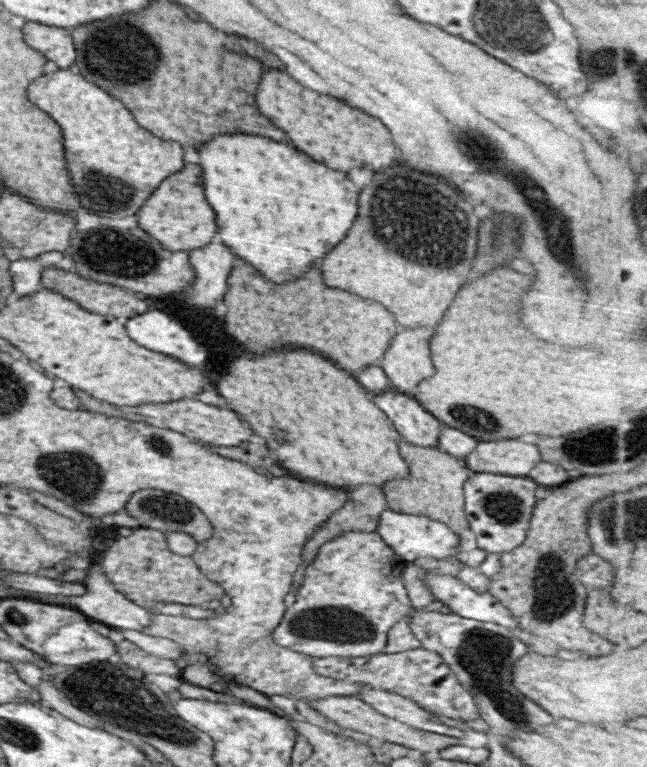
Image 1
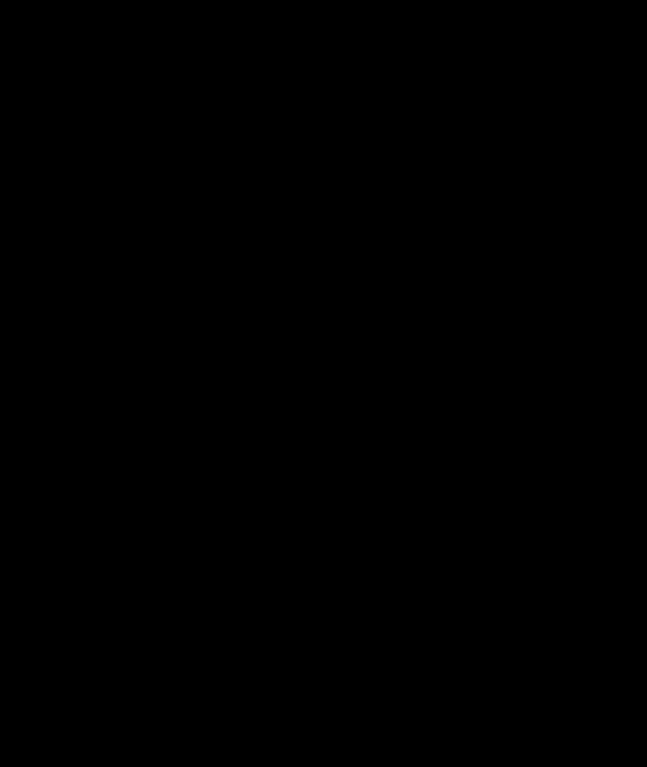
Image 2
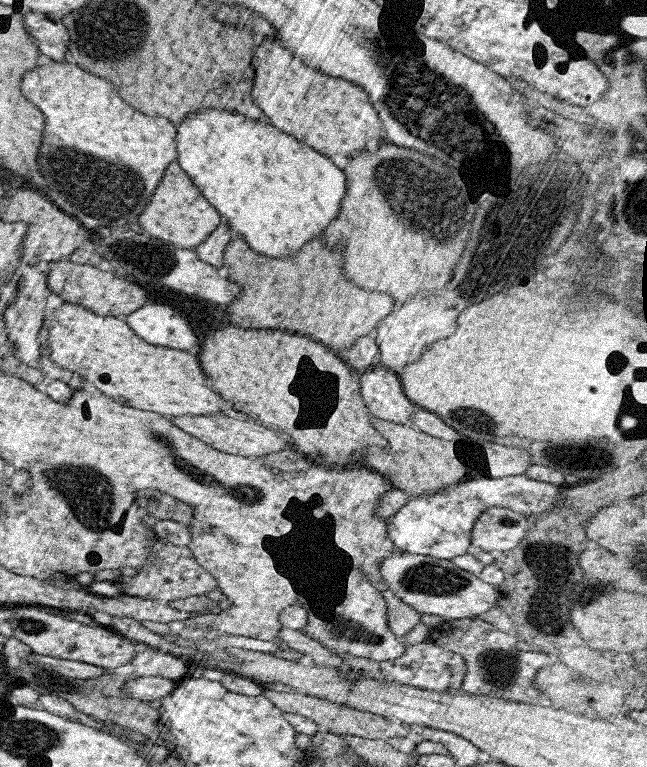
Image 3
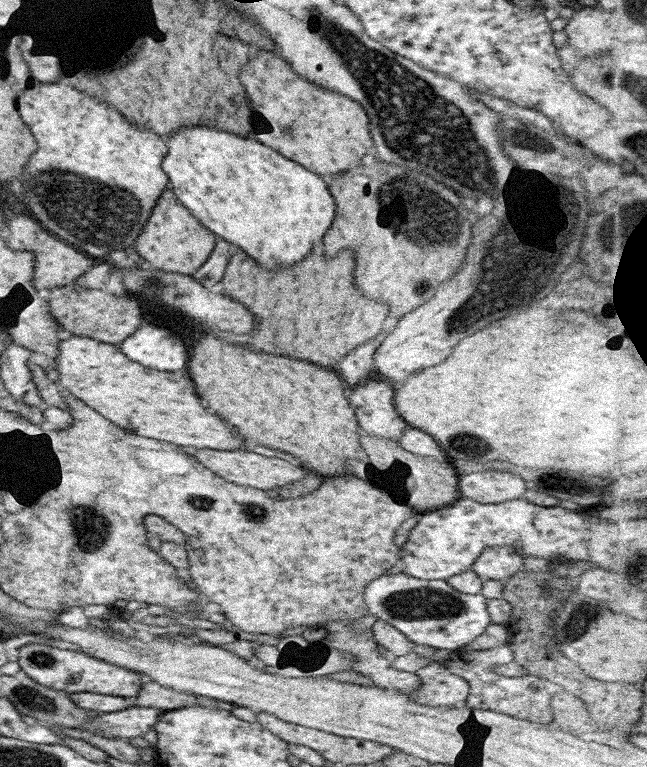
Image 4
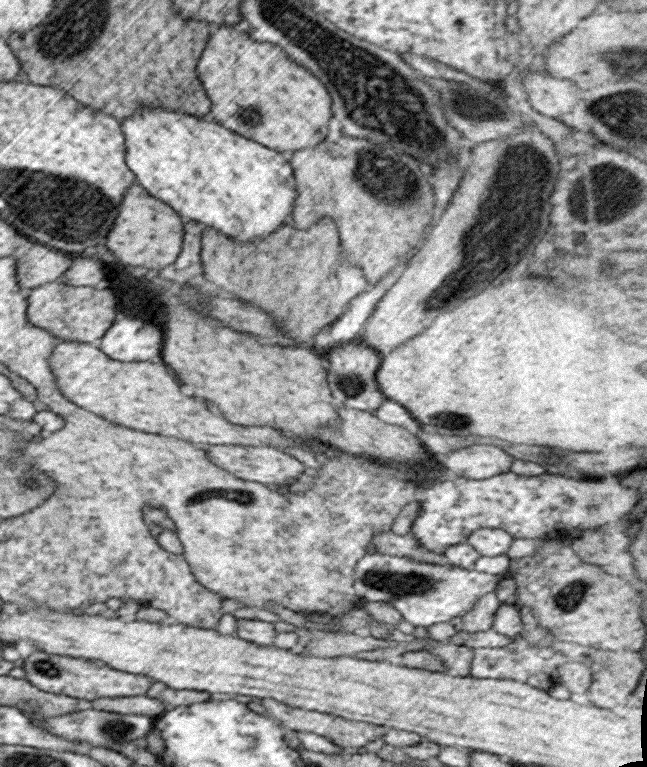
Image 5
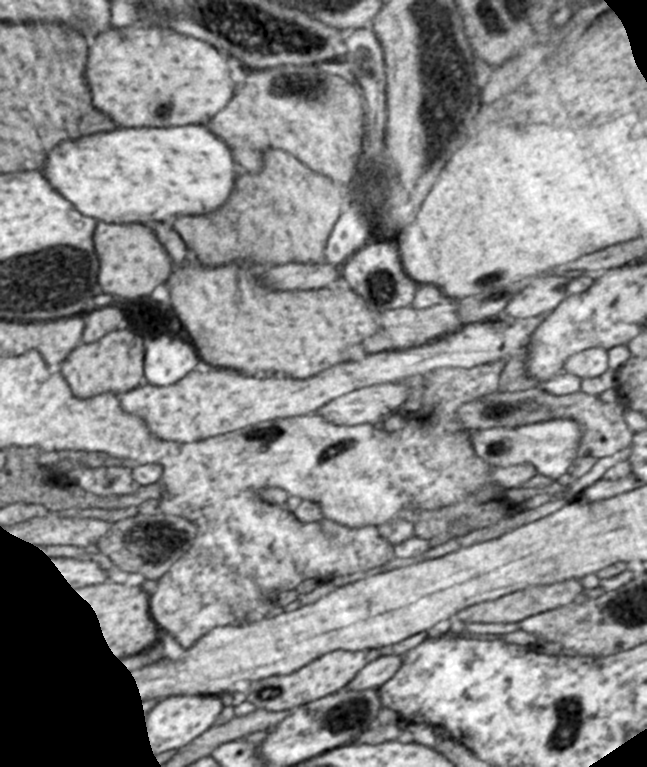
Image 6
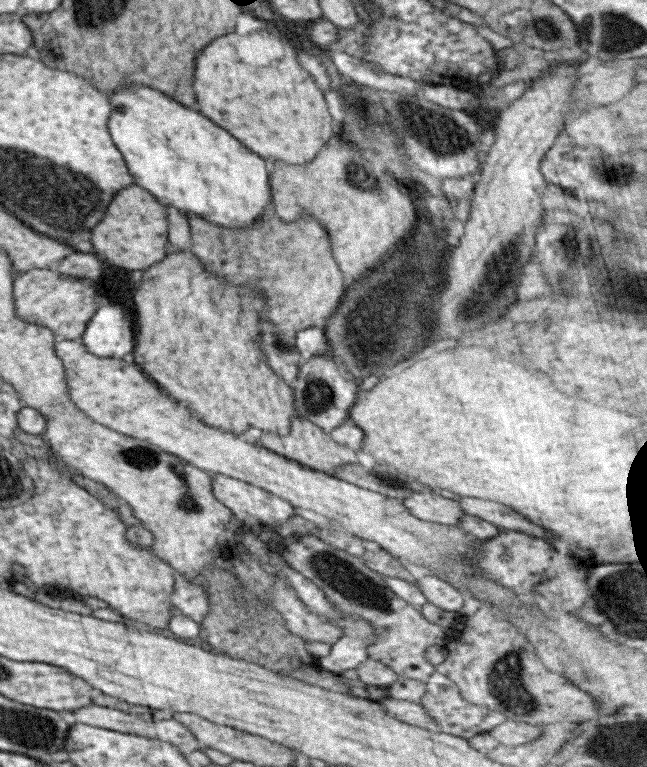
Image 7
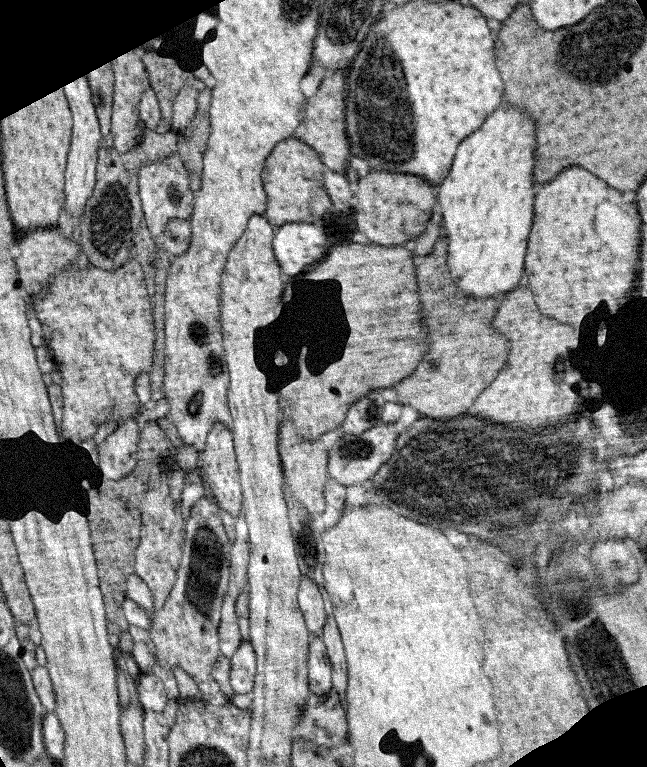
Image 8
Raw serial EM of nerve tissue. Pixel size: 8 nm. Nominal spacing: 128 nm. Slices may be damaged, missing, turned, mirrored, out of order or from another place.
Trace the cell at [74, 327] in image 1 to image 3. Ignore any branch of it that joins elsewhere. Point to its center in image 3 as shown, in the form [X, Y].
[168, 382]

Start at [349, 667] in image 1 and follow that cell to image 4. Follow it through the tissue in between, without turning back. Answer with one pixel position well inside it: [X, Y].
[438, 687]

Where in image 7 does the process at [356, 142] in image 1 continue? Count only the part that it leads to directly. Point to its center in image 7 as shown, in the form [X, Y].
[251, 86]

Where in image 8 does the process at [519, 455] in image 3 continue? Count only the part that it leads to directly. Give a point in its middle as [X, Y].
[309, 602]

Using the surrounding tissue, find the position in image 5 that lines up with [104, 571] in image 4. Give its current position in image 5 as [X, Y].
[99, 570]

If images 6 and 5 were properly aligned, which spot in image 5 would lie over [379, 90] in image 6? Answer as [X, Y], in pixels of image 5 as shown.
[444, 202]

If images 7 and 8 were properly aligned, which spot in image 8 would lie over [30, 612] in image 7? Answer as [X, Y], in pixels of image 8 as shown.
[12, 327]

